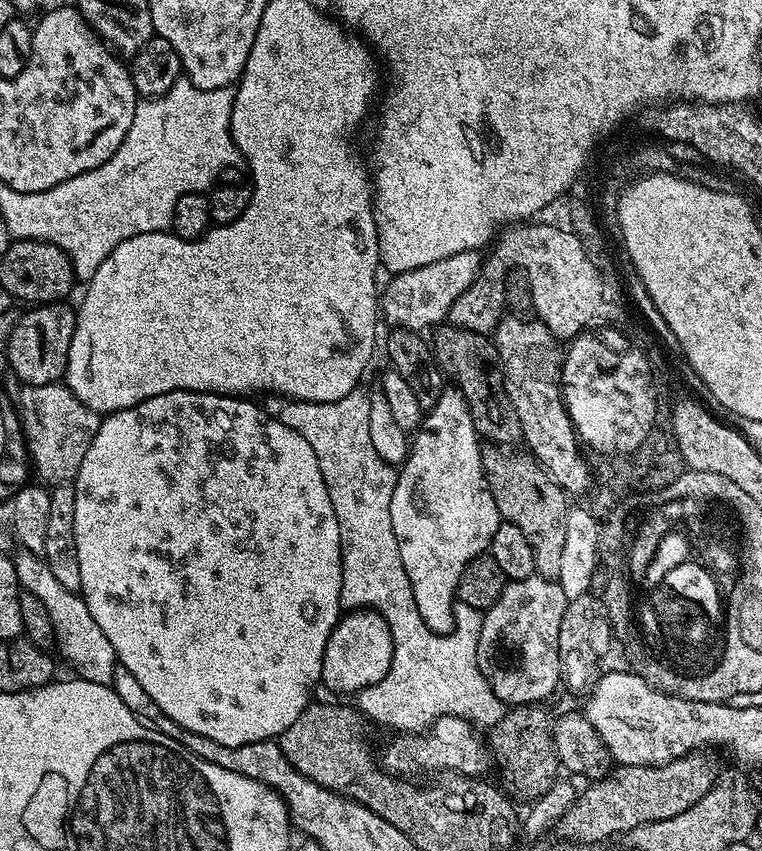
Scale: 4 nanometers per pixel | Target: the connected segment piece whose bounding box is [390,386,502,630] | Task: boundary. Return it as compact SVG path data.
M445 387L438 402L427 409L418 431L411 437L409 454L396 477L394 498L390 498L390 522L394 526L394 538L398 542L408 581L412 584L418 614L426 618L429 628L433 630L451 629L452 605L457 603L458 578L469 560L489 551L494 530L498 530L502 522L484 476L481 451L482 444L476 435L466 398L459 388Z

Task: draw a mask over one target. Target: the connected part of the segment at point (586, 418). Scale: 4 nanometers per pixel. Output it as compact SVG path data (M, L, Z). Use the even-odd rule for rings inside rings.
M614 326L589 328L587 332L580 333L567 345L562 356L562 364L566 369L566 381L570 384L570 394L564 397L564 404L568 407L568 417L572 419L576 439L580 441L581 447L594 444L604 450L634 448L642 440L650 424L653 408L648 367L635 348L615 334Z

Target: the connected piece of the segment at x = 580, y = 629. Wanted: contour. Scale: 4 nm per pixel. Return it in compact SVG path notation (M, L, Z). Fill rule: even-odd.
M585 594L568 601L562 626L558 630L560 670L563 679L576 692L587 693L603 676L611 672L627 672L630 656L624 653L625 645L616 637L603 599L599 595Z

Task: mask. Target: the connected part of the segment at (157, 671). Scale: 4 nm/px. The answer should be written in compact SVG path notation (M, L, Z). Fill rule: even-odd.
M167 392L158 394L154 398L146 398L129 408L107 413L101 419L98 430L90 442L90 450L86 450L86 458L82 458L82 466L78 466L78 474L74 481L76 486L74 538L78 550L78 570L82 570L79 595L90 610L90 618L94 618L94 622L98 622L102 634L106 634L106 638L110 638L110 646L114 646L114 654L118 663L126 666L126 670L130 670L130 674L134 674L134 678L138 678L139 684L146 689L146 694L150 694L150 698L154 698L154 703L158 705L158 710L162 710L164 716L174 718L174 722L178 722L178 726L186 726L186 730L194 730L194 734L202 734L206 738L214 738L214 742L222 742L222 746L246 746L250 742L276 740L293 724L294 718L298 718L298 714L302 714L302 710L307 708L313 699L312 687L321 683L320 675L326 654L326 642L342 615L340 531L338 530L338 518L334 514L334 506L330 506L330 494L326 490L326 482L322 478L322 466L318 466L318 458L314 455L310 442L306 442L306 438L302 438L302 434L298 434L298 430L286 426L280 421L279 415L272 413L271 416L270 413L263 412L252 400L255 399L219 392Z

